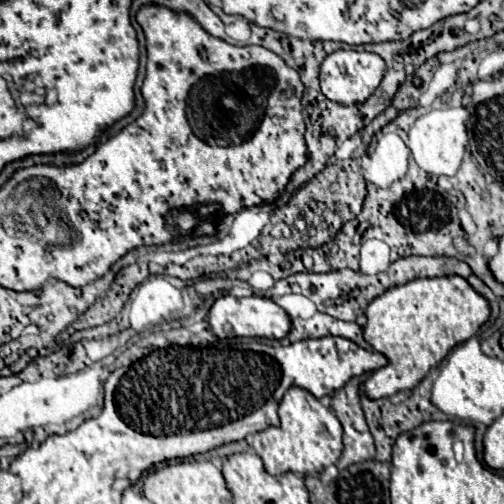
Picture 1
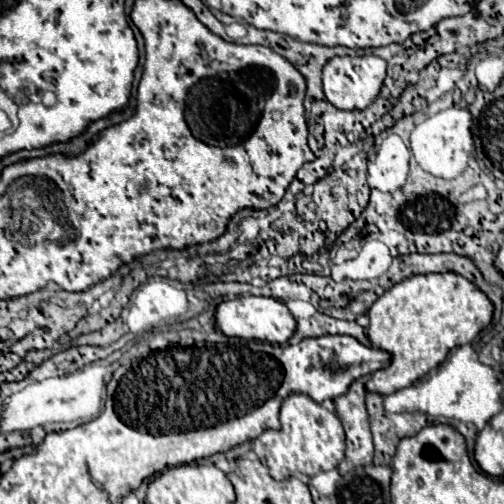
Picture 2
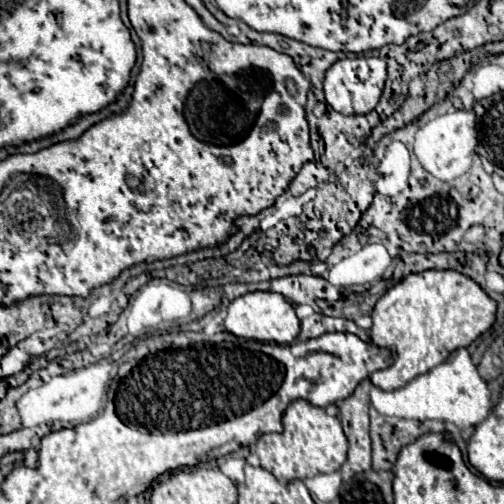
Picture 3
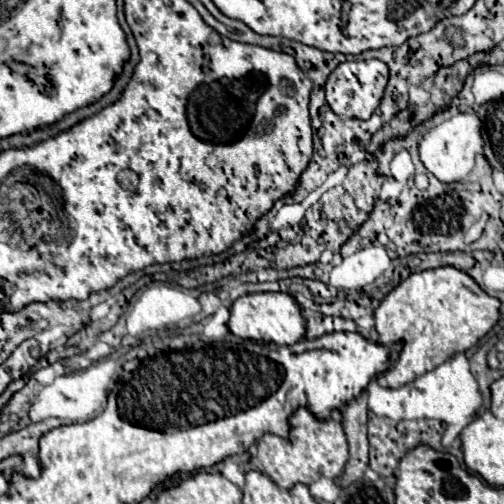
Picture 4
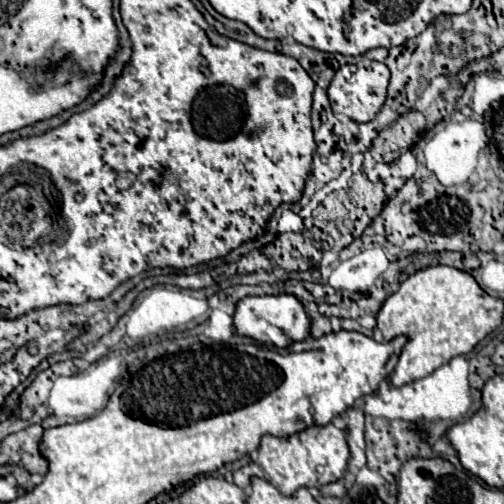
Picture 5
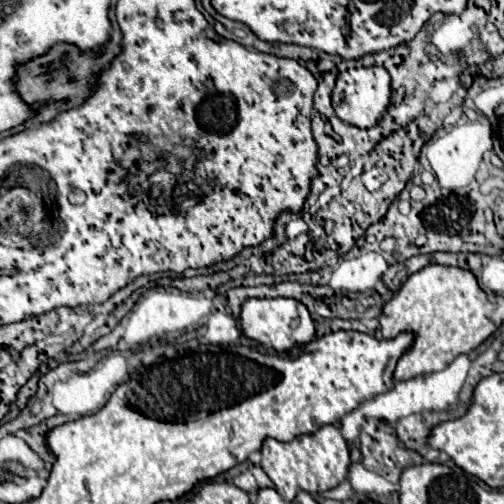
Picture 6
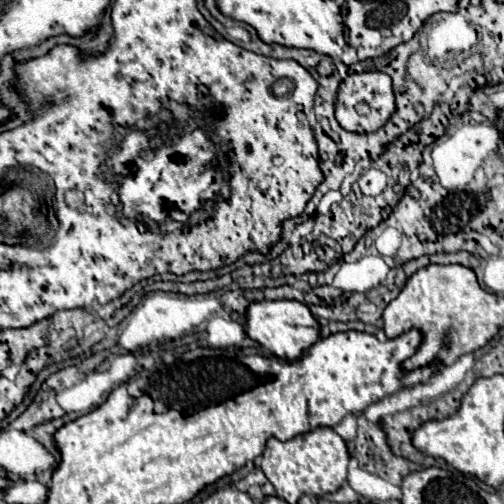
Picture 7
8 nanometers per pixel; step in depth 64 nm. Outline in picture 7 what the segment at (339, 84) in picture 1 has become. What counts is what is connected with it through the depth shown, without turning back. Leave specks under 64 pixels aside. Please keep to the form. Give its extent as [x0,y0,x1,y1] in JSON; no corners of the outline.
[336,72,396,134]

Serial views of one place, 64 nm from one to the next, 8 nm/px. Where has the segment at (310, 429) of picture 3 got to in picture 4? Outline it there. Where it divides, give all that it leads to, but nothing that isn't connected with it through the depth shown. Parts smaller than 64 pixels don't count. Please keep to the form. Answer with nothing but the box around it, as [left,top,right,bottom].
[258,408,348,490]

